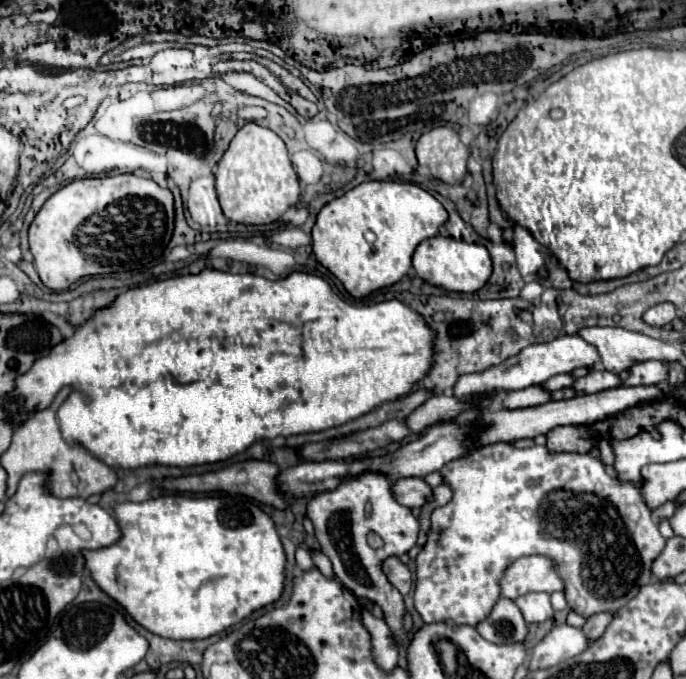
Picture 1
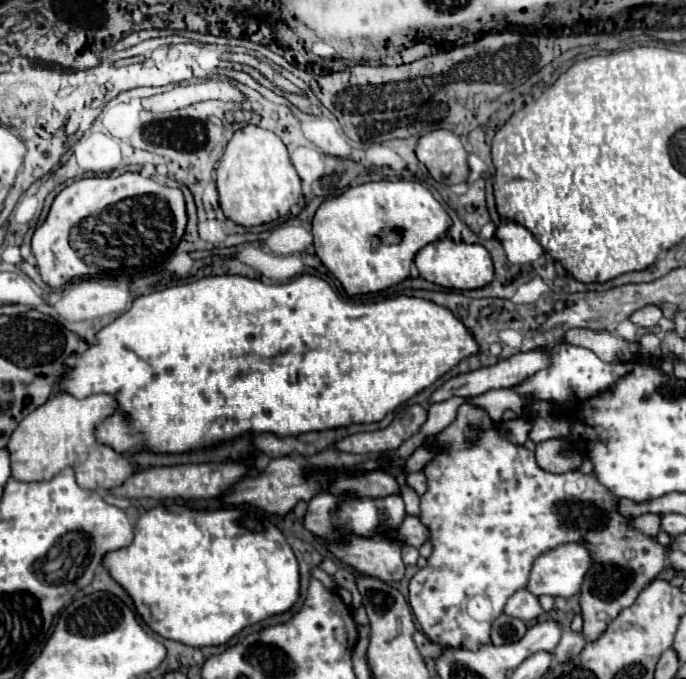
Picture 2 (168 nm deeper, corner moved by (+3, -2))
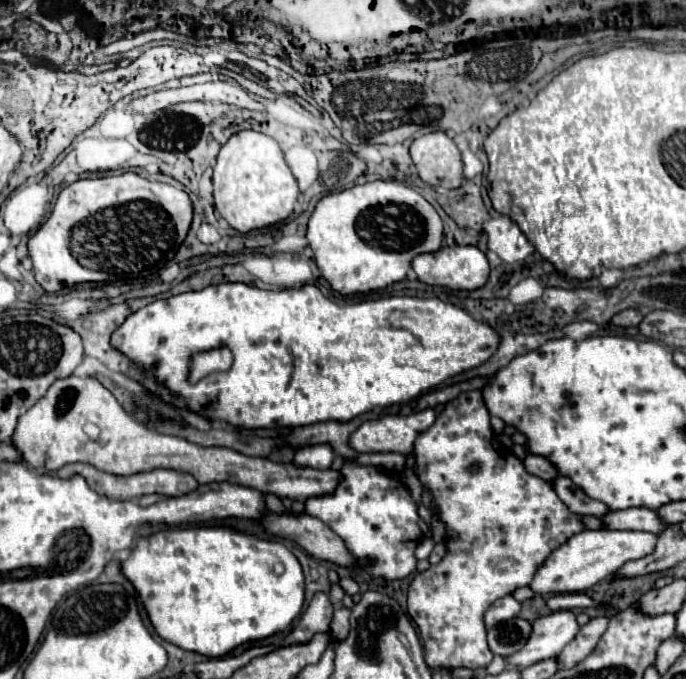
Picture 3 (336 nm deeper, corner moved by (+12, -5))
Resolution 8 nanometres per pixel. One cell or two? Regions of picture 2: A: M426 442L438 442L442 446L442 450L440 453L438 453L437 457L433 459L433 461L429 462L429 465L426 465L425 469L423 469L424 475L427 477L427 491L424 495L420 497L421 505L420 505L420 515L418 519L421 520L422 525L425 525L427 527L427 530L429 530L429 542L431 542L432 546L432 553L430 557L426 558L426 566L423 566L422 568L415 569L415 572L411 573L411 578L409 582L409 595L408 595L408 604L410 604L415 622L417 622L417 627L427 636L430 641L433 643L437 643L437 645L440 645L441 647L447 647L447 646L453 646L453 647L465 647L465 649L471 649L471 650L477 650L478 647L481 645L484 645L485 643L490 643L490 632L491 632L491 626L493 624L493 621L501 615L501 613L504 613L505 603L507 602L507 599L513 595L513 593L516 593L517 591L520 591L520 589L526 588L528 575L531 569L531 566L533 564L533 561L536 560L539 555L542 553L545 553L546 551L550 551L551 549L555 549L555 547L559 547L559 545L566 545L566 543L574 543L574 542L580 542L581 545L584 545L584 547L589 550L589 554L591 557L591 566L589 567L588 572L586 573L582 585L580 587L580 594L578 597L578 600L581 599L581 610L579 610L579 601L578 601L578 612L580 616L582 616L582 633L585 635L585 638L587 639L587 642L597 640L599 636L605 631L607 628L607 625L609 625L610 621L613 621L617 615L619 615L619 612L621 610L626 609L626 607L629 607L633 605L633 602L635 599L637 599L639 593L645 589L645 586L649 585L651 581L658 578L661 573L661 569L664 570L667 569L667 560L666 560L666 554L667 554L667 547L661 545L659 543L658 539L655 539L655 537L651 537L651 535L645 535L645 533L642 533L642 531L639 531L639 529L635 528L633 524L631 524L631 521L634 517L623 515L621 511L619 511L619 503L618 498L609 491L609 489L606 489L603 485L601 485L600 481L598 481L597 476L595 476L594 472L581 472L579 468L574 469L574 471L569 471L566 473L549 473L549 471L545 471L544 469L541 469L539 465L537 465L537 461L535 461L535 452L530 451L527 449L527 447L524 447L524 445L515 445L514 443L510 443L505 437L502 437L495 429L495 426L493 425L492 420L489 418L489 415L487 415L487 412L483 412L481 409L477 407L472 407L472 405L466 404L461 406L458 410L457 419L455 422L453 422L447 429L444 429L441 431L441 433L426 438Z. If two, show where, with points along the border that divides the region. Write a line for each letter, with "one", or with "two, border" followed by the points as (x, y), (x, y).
A: one

